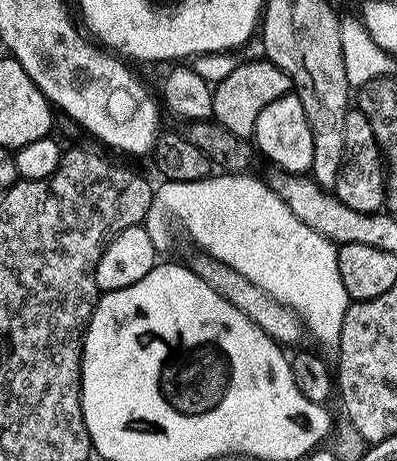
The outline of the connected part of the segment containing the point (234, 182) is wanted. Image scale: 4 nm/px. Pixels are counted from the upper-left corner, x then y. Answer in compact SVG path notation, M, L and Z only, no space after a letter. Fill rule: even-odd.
M215 174L204 181L191 183L163 182L157 188L154 207L150 218L144 226L152 237L159 253L166 253L170 247L170 231L166 228L166 211L194 238L199 252L211 255L216 261L244 273L252 285L264 289L272 298L284 307L289 307L299 315L307 328L315 327L322 337L331 333L341 333L344 329L344 317L351 305L348 289L344 289L344 281L340 279L340 261L338 247L325 239L320 233L308 229L288 209L288 205L275 191L271 191L265 182L253 179L253 174L227 175Z

